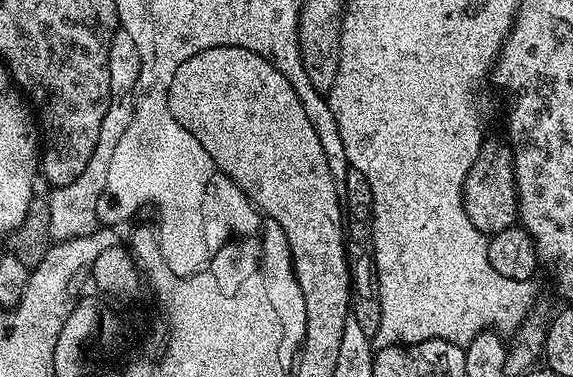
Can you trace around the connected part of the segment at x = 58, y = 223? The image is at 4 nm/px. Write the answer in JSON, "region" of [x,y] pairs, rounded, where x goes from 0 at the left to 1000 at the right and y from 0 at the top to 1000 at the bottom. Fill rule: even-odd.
{"region":[[[215,77],[204,80],[202,95],[192,109],[188,180],[192,183],[188,286],[185,310],[178,310],[178,337],[171,342],[171,379],[164,385],[157,427],[150,427],[150,448],[143,448],[143,459],[127,485],[96,499],[84,517],[87,618],[99,645],[122,639],[129,629],[150,629],[168,613],[169,536],[173,517],[185,507],[185,456],[192,448],[192,414],[199,408],[199,385],[206,385],[213,353],[220,353],[220,340],[227,334],[230,265],[241,215],[244,164],[241,130],[234,130],[234,109],[227,109],[227,88],[220,88]]]}

